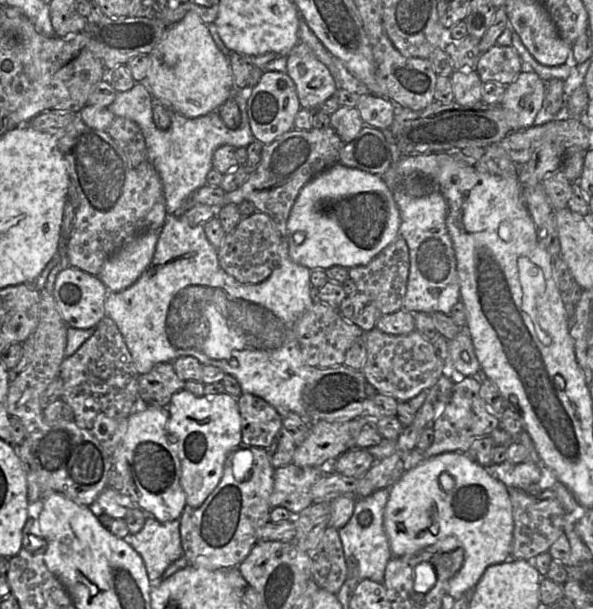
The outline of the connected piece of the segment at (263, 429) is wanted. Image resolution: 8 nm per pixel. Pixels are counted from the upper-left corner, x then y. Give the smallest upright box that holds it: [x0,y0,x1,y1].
[237,393,282,448]

